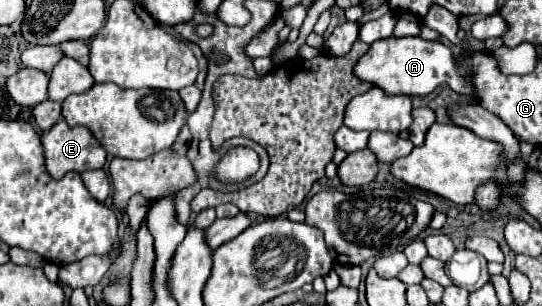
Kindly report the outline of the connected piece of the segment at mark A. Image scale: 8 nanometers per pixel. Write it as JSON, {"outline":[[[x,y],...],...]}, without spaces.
{"outline":[[[389,37],[375,41],[355,65],[355,75],[361,81],[377,85],[389,95],[427,95],[441,83],[449,85],[461,97],[477,95],[469,81],[459,73],[451,49],[439,41],[425,41],[421,37]]]}

